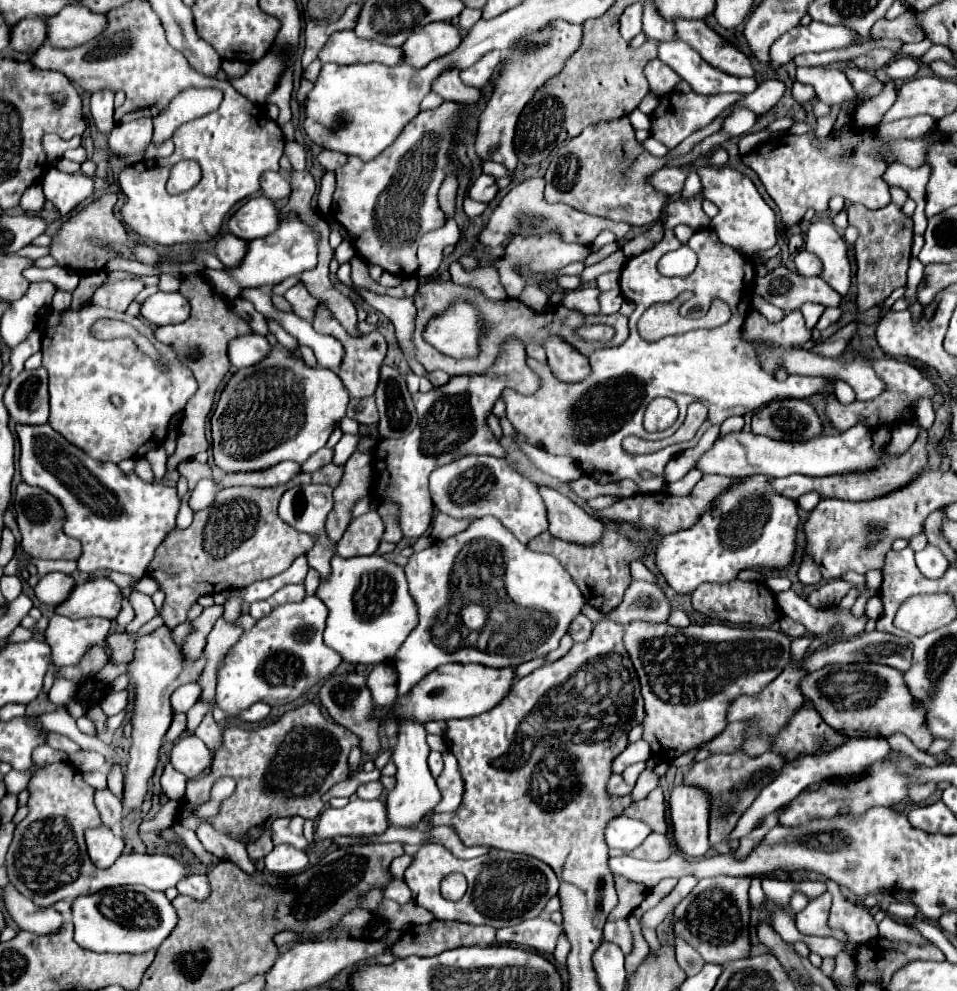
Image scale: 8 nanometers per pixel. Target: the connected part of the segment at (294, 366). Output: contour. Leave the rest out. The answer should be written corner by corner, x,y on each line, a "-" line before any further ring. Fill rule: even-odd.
277,343
271,347
265,361
259,361
249,369
235,371
221,391
219,403
211,417
211,451
215,465
227,473
267,469
281,461
295,461
301,465
309,455
325,447
335,425
345,417
347,403
349,393
337,373
325,367
309,367
299,355

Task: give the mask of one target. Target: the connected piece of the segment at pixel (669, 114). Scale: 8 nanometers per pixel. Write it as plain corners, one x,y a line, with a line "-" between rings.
667,93
660,97
659,107
653,111
651,121
653,121
653,131
651,135
661,141
663,145
667,145
667,149
675,149
683,139
687,139
693,131
707,127
723,109
727,109
727,105
731,105
735,101
737,95
697,95
697,93
689,93
689,95
679,95
679,93

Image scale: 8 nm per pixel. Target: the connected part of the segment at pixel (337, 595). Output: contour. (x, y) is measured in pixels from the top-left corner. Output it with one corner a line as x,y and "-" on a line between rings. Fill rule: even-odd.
373,554
351,559
335,555
329,577
321,579
317,593
329,609
325,627
325,645
341,653
347,663
383,663
391,661
417,625
417,607
409,595
403,567

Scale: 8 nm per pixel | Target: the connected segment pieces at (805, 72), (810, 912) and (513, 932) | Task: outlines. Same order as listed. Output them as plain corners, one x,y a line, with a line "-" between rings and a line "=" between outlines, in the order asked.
829,67
797,69
797,81
811,85
815,89
817,99
827,105
841,105
856,96
847,75
839,69
=
823,893
821,897
809,901
809,905
801,913
795,915
795,925
797,925
799,933
807,936
833,937
845,945
847,955
855,957
855,951
859,945
855,941
851,941
845,931
829,927
829,923
827,923
829,909
831,909
831,895
829,893
=
535,917
513,927
503,927
497,931
497,943
515,945
521,949
535,949
541,955
551,955
561,935
561,925
555,925
547,917

